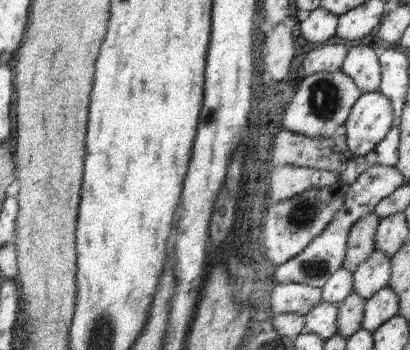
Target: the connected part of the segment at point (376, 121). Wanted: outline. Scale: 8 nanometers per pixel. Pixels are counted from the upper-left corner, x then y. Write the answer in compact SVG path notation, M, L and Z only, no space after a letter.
M381 92L363 93L353 104L341 130L354 157L370 157L377 144L387 136L393 123L392 103Z

